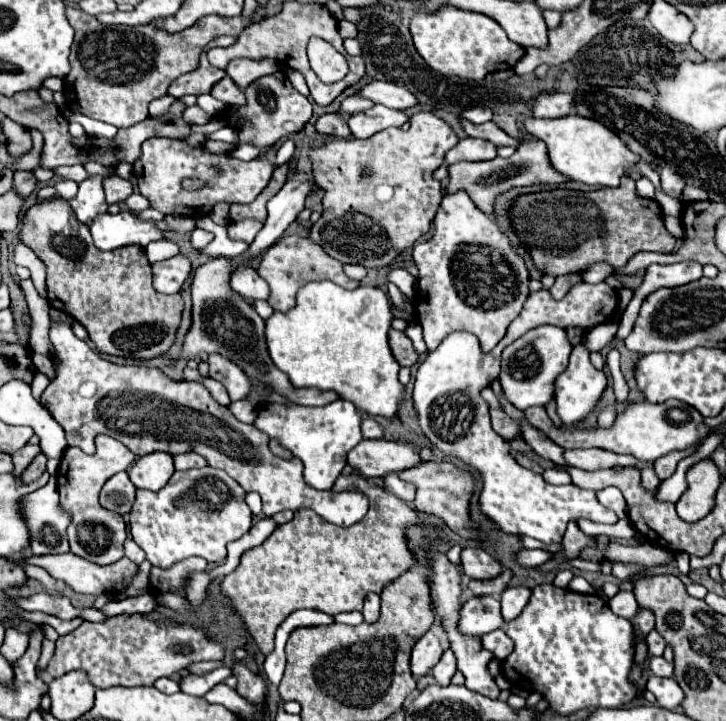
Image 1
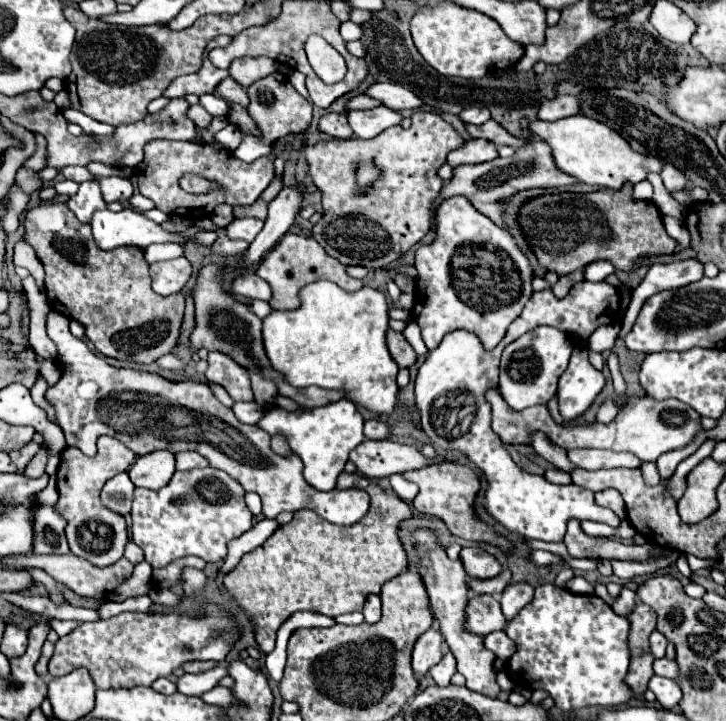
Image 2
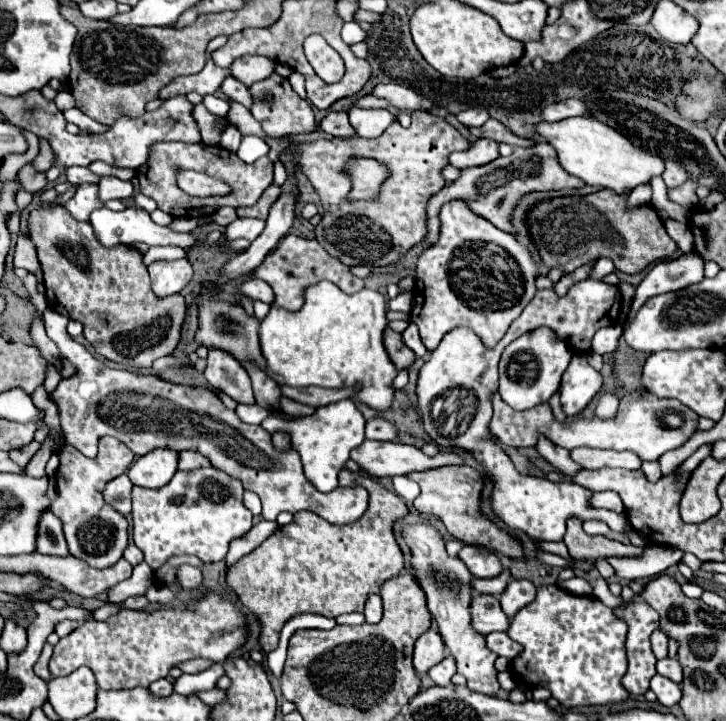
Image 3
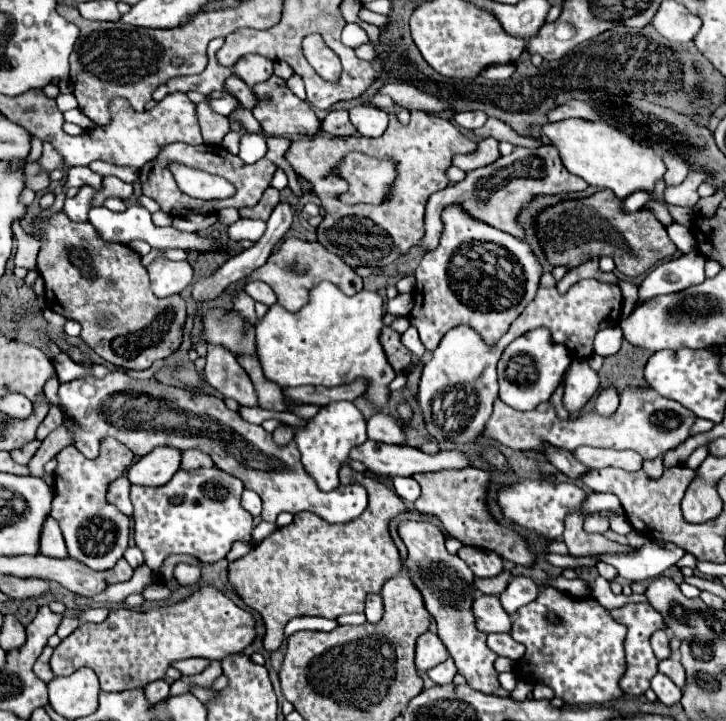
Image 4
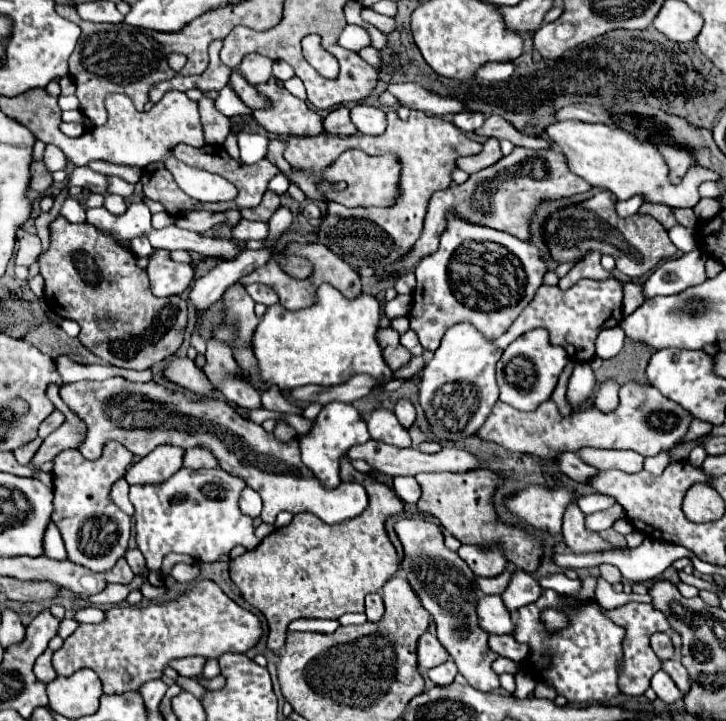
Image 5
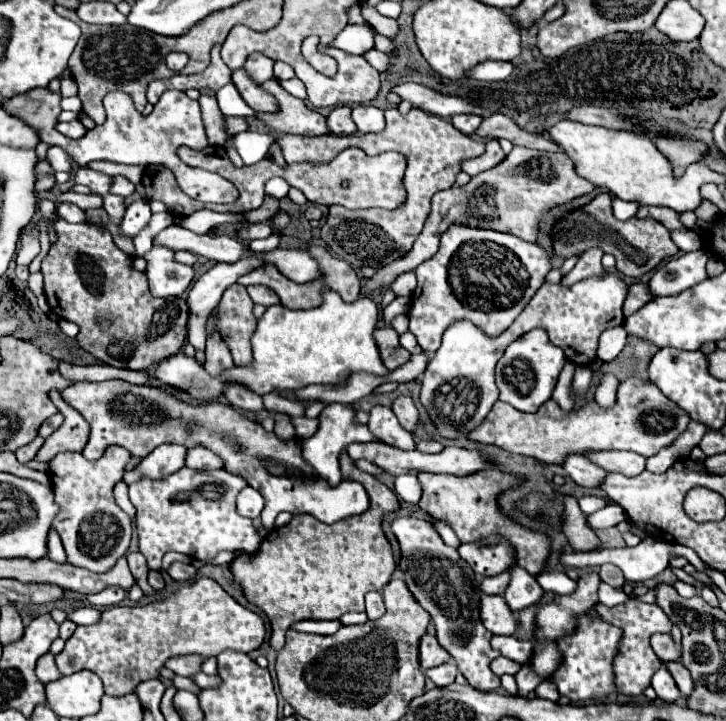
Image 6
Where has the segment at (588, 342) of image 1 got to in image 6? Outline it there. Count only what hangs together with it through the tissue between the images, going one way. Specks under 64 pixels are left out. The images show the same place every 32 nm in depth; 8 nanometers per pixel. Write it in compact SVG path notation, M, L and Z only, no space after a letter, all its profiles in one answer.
M622 326L604 330L600 334L600 342L598 342L598 358L602 362L616 358L620 354L620 350L624 348L624 344L626 344L626 330L622 330Z

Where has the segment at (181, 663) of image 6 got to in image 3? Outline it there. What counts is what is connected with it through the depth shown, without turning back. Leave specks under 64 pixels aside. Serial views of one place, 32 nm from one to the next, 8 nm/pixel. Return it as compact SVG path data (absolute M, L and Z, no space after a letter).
M190 660L190 662L182 662L180 670L186 674L198 674L202 670L208 670L212 664L214 662L210 662L210 660Z

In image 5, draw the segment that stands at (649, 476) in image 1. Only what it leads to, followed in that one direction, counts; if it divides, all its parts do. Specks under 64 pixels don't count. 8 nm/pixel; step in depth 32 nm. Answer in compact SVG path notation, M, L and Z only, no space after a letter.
M662 452L662 454L654 456L654 458L646 458L646 460L644 460L644 468L646 468L650 474L654 474L654 476L662 474L666 466L668 466L668 452Z

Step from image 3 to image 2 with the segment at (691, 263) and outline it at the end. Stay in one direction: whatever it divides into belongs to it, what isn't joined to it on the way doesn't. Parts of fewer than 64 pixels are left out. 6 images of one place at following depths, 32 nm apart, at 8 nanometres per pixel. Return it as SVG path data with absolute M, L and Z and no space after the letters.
M682 260L682 262L674 262L674 264L652 264L648 268L648 274L642 280L642 284L632 292L632 300L622 318L618 336L624 338L632 330L632 326L638 318L638 312L650 294L656 294L664 288L680 288L690 282L698 282L702 276L704 276L702 264L694 262L694 260Z

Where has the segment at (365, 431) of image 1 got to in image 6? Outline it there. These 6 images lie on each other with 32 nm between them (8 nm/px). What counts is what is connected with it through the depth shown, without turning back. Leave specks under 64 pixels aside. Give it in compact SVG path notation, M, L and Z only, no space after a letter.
M384 406L372 408L368 428L374 434L374 438L380 442L386 442L386 444L402 448L402 450L414 448L412 434L400 426L398 418L394 416L394 412L390 408L384 408Z

